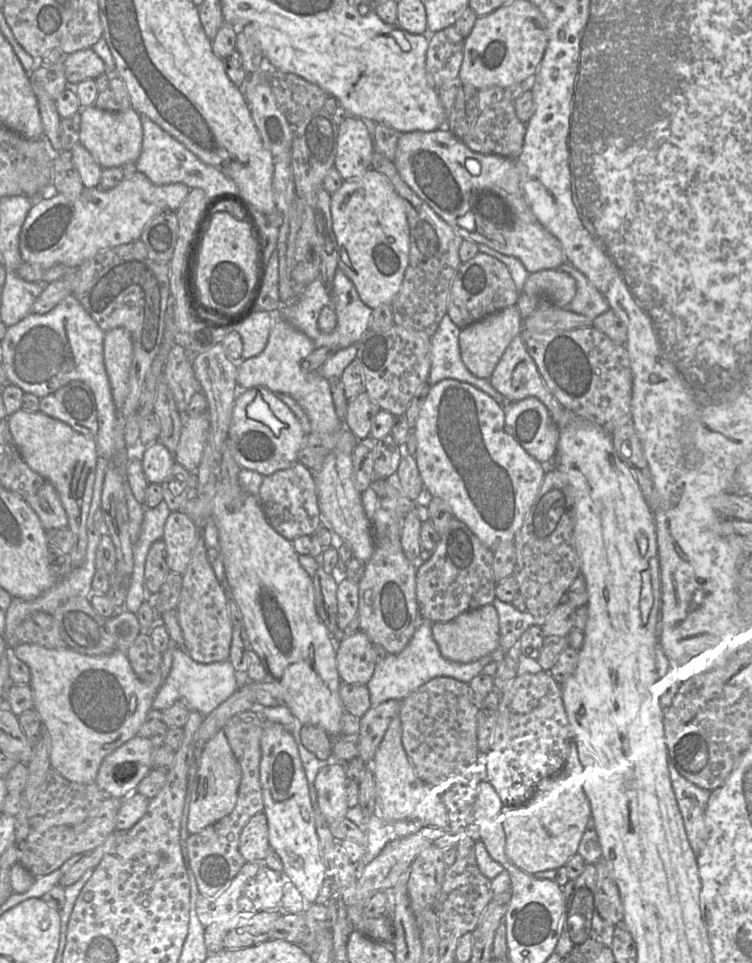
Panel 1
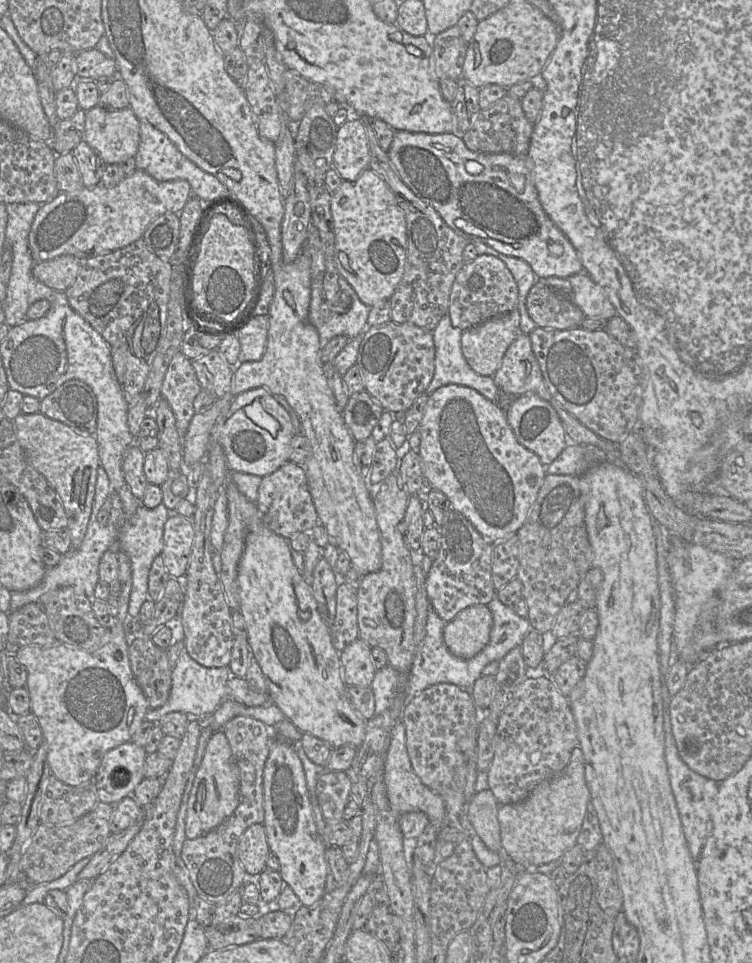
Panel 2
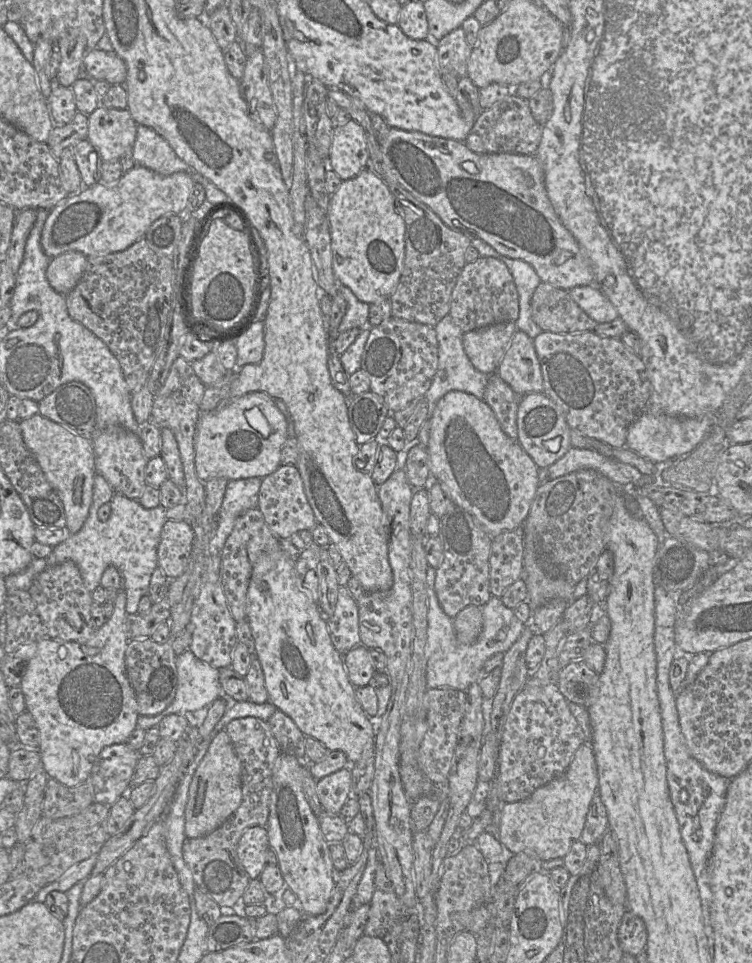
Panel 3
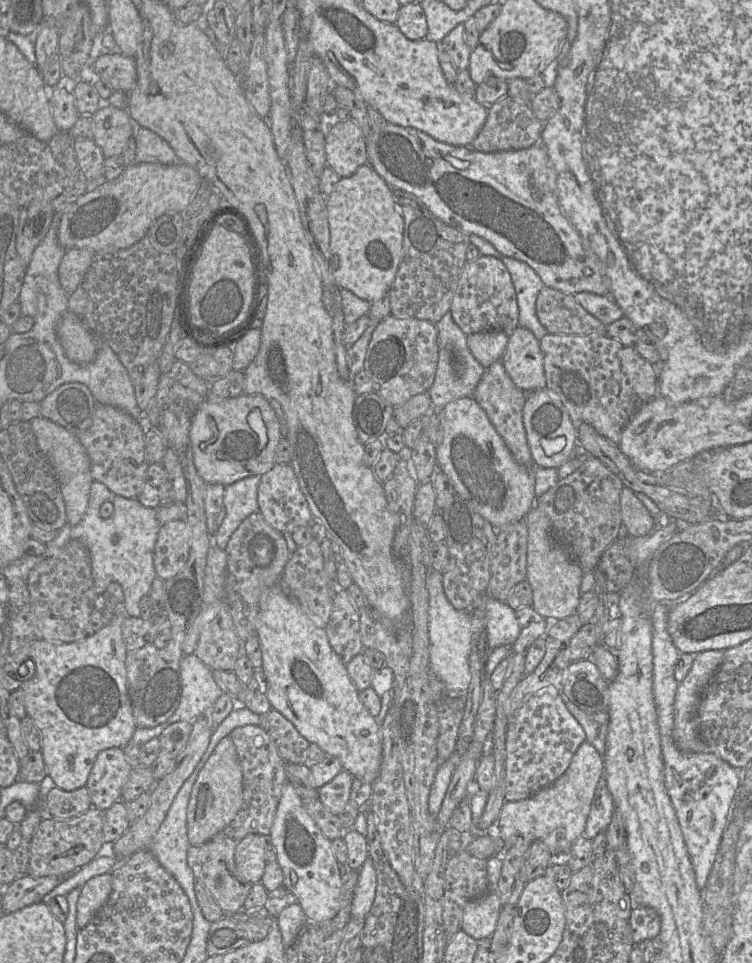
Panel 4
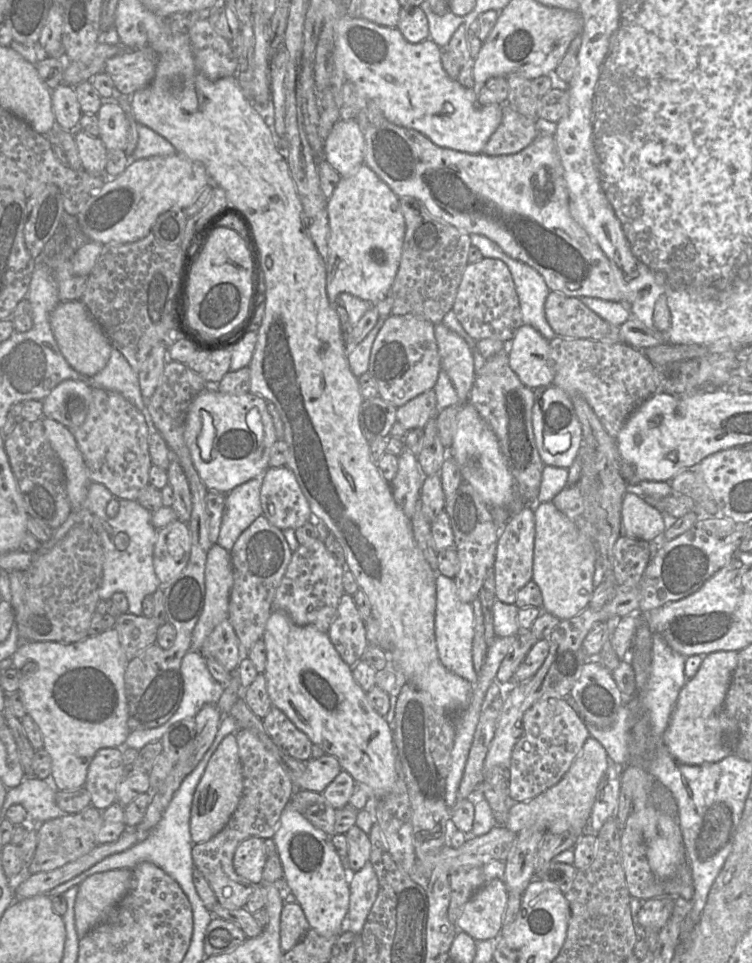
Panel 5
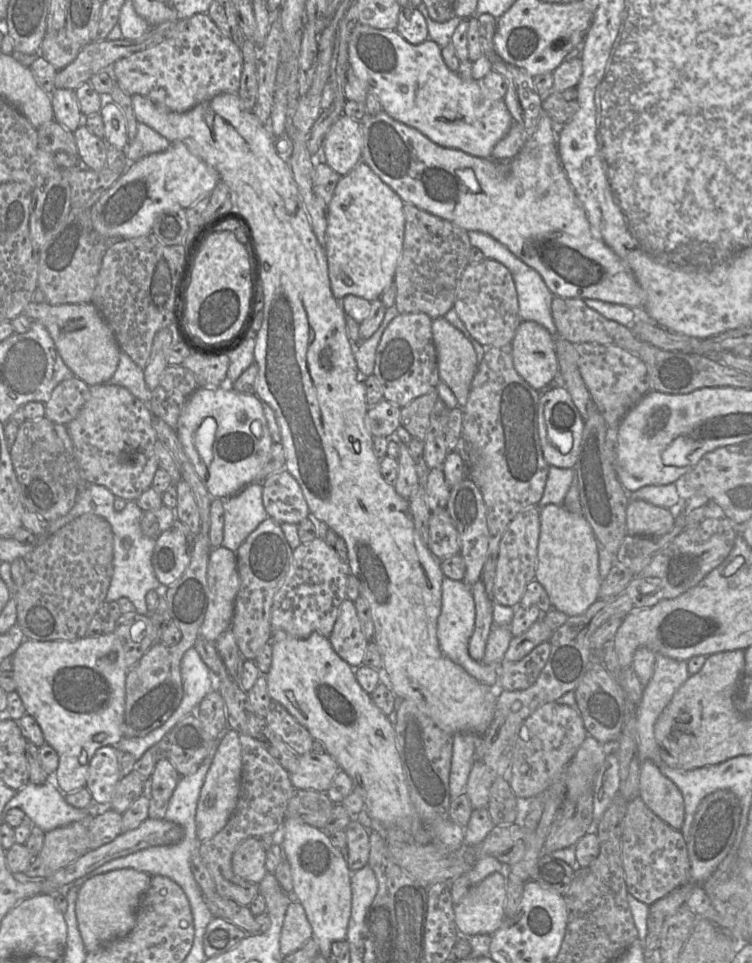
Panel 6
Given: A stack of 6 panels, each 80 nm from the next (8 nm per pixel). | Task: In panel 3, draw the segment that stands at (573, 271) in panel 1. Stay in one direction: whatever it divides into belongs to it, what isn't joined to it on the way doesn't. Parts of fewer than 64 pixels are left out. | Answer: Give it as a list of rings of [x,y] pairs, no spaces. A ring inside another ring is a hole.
[[[596,285],[577,286],[569,290],[575,303],[596,323],[612,322],[619,314]]]

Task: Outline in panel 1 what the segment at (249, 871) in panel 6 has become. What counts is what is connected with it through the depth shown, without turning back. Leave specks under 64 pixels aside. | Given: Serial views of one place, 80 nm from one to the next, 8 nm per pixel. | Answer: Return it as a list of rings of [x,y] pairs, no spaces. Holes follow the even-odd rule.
[[[265,814],[253,817],[244,827],[239,841],[239,852],[246,863],[264,863],[271,853],[269,827]]]

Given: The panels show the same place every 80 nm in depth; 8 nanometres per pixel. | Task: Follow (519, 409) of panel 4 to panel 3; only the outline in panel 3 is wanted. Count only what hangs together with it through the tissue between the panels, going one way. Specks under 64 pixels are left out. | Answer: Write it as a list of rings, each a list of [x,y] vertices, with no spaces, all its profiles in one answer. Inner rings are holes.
[[[497,373],[488,376],[483,400],[494,412],[503,432],[517,441],[517,411],[520,397]]]

